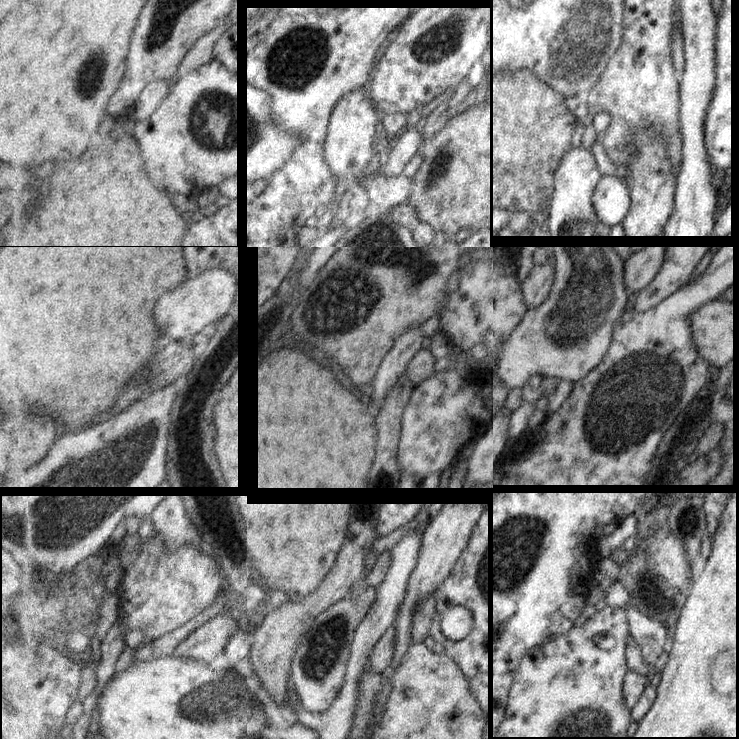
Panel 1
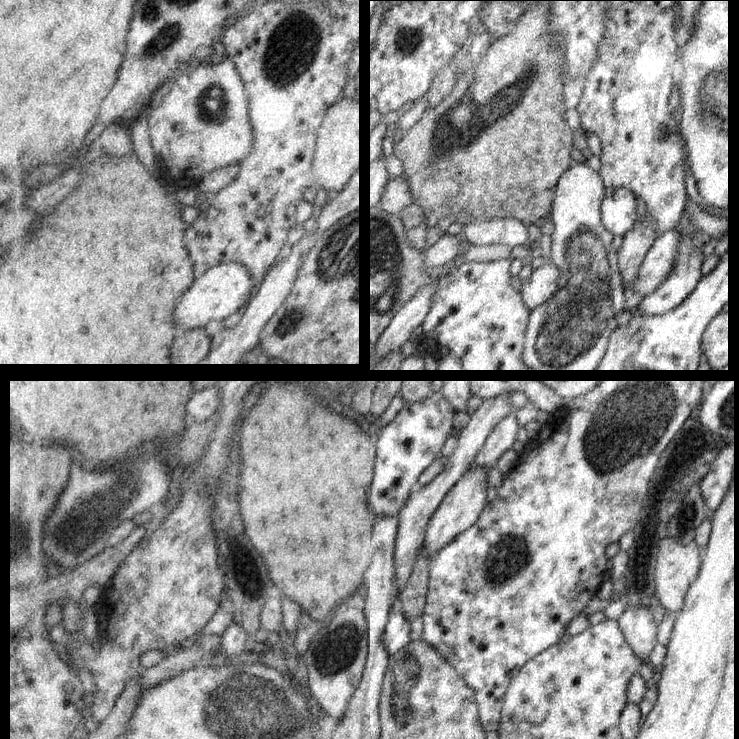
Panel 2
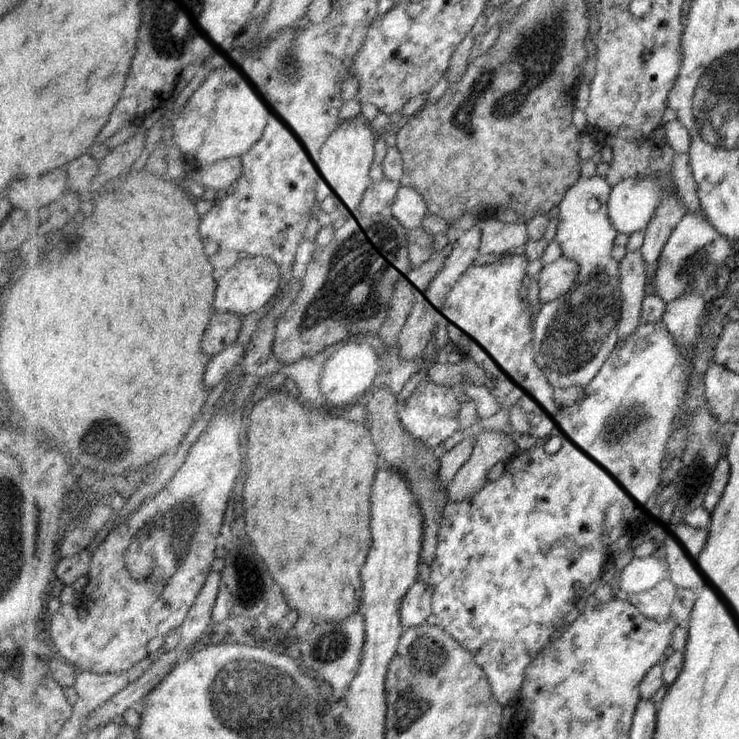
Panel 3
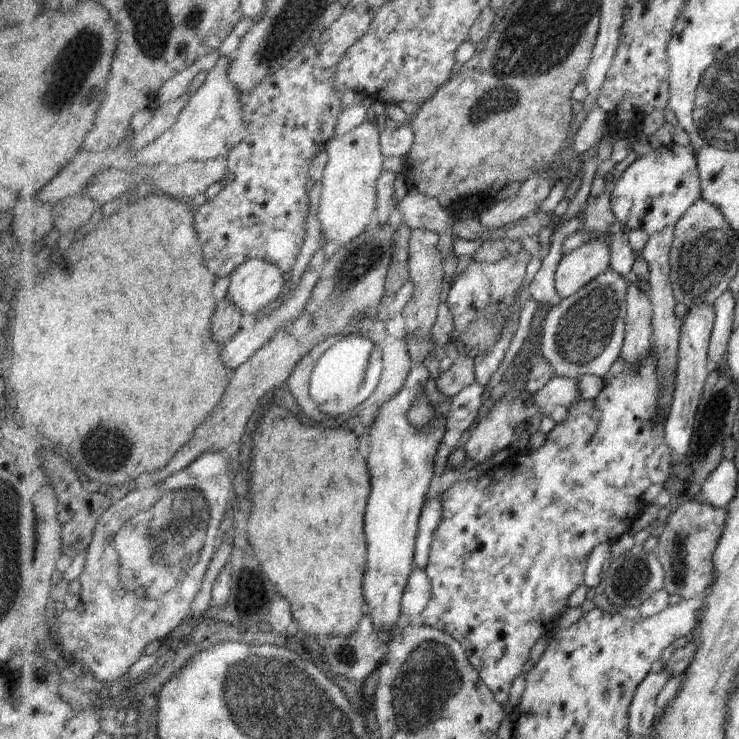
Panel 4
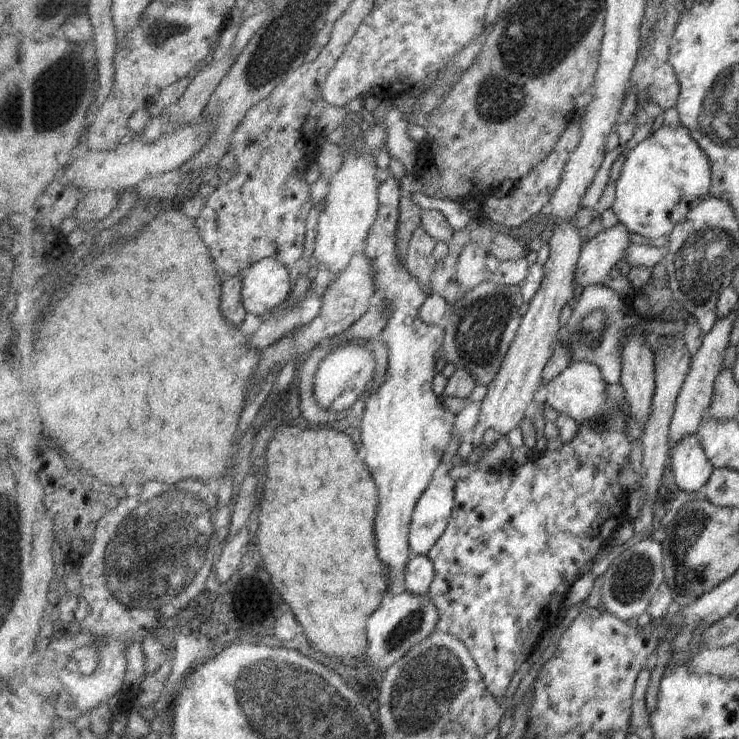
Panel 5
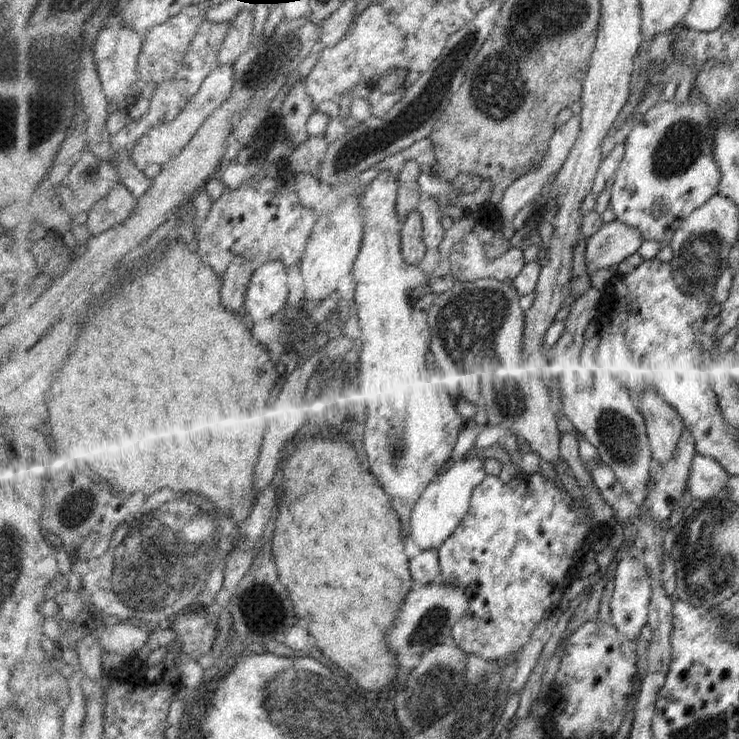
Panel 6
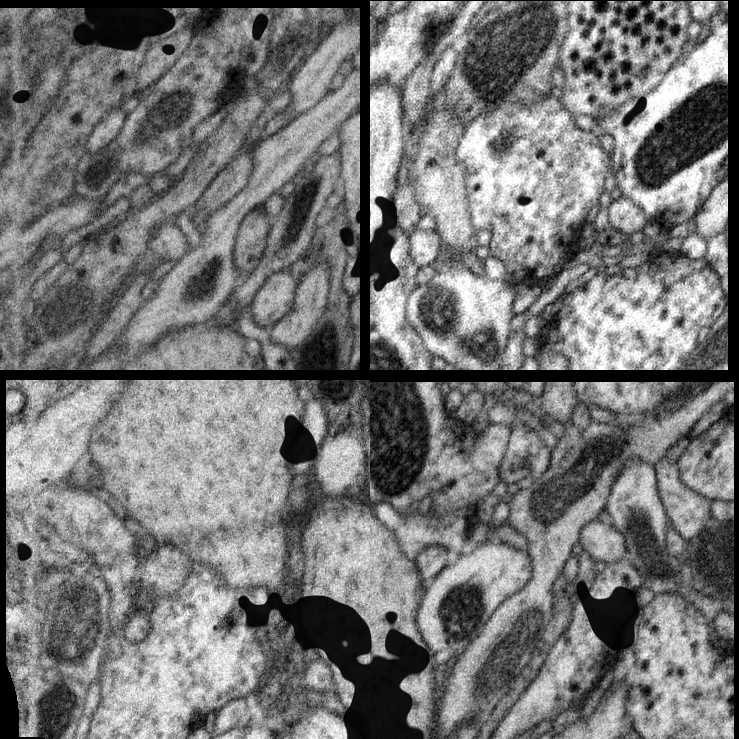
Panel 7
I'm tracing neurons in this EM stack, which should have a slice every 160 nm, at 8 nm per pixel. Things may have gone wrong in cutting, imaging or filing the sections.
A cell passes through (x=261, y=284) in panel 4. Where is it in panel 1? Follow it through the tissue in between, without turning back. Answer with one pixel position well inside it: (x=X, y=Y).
(x=183, y=314)

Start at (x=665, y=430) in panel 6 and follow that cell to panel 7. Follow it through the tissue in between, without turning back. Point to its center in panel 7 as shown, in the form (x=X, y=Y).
(x=689, y=512)

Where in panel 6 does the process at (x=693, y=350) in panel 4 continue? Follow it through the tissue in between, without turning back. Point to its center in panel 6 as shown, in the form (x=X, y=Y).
(x=707, y=477)

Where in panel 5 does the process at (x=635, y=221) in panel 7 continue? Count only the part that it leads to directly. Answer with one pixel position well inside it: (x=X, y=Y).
(x=603, y=253)

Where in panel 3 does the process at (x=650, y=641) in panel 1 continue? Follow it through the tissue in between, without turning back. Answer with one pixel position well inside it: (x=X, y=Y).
(x=657, y=603)

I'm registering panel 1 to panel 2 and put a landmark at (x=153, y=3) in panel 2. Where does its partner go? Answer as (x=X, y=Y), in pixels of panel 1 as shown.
(x=154, y=8)

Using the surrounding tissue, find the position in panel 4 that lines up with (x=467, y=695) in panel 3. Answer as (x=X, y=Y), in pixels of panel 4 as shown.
(x=461, y=701)

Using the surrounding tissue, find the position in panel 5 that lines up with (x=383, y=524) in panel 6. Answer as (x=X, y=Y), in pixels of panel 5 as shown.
(x=378, y=525)

